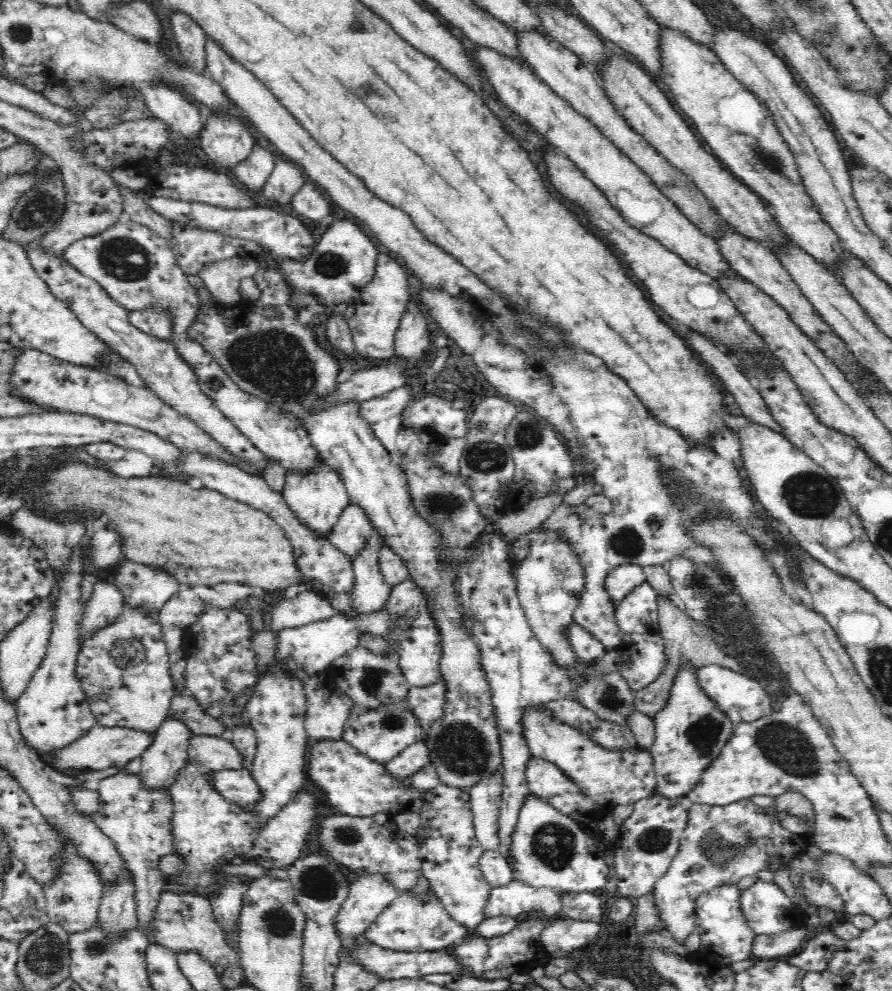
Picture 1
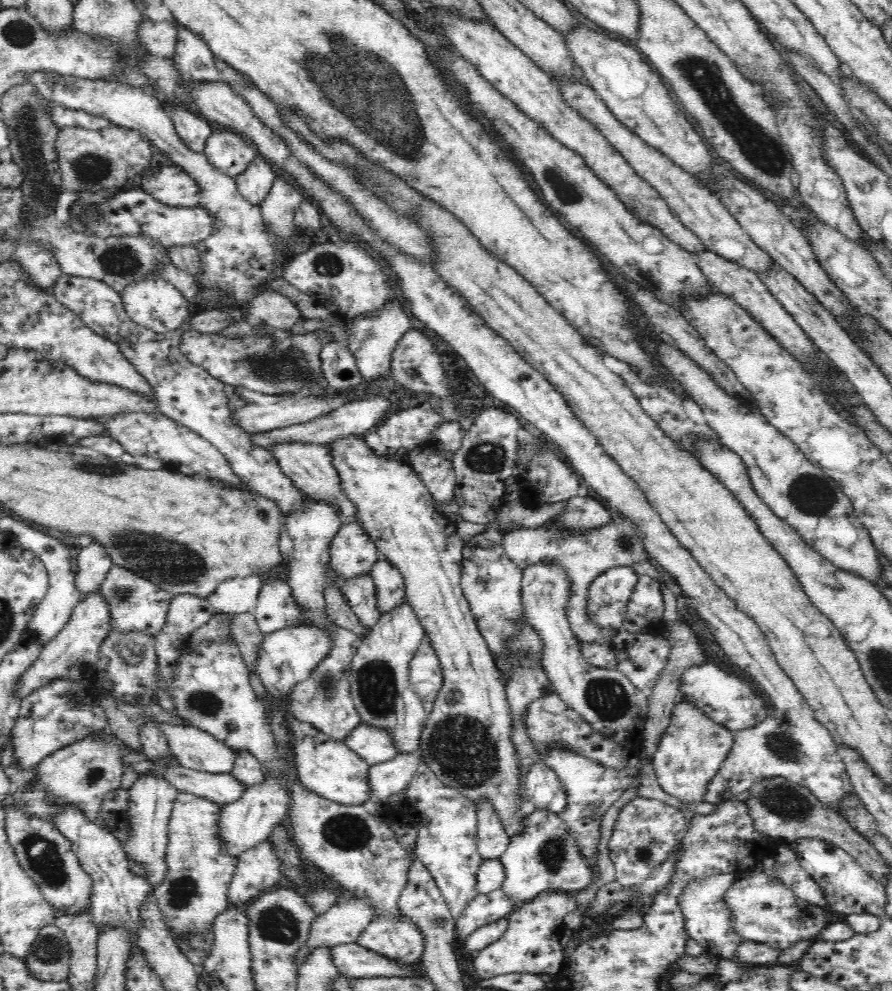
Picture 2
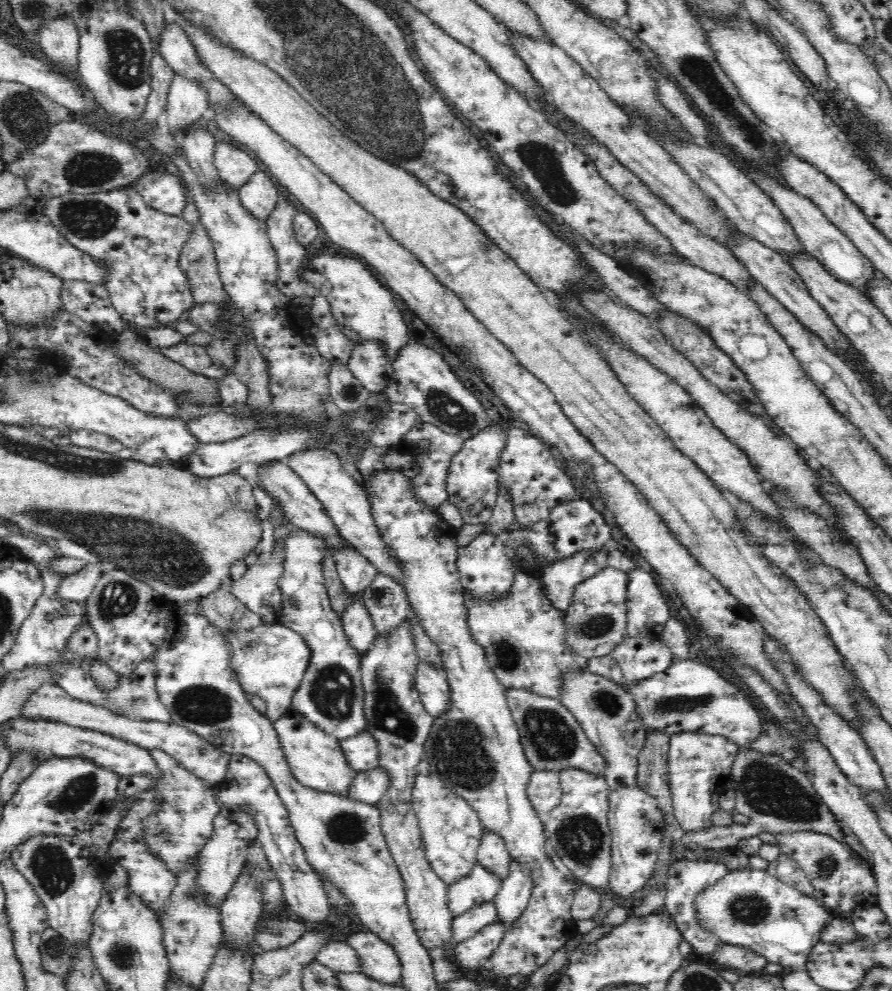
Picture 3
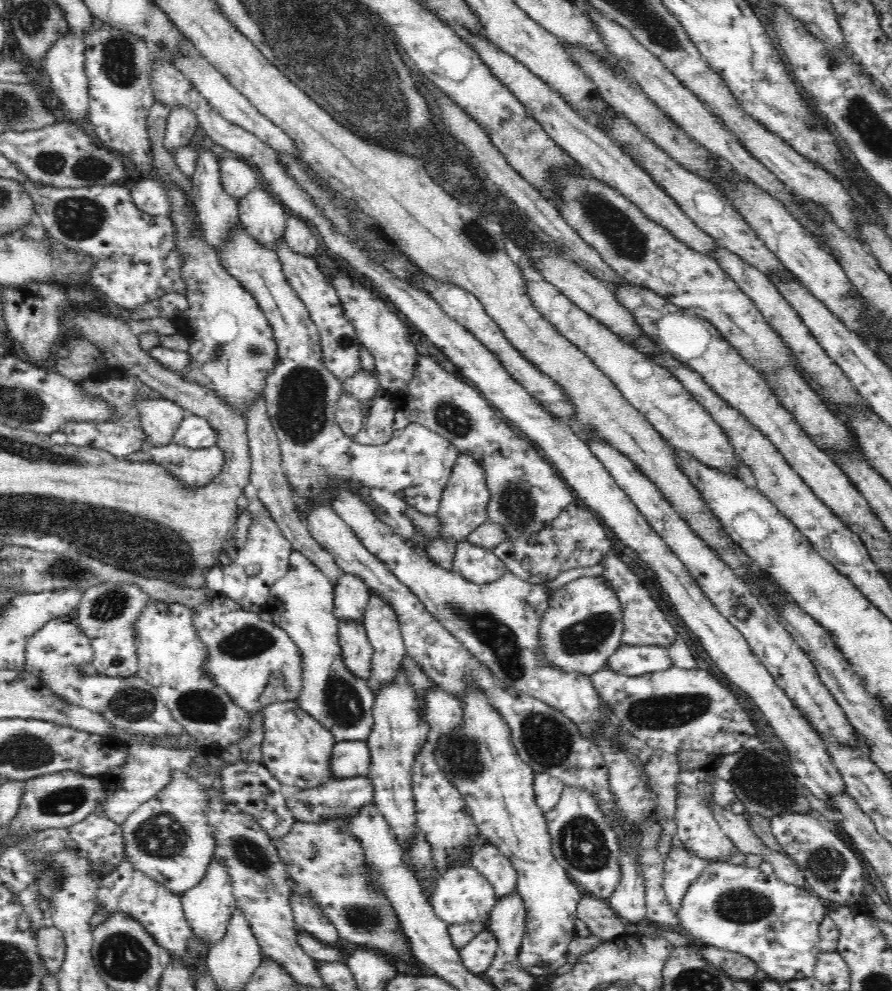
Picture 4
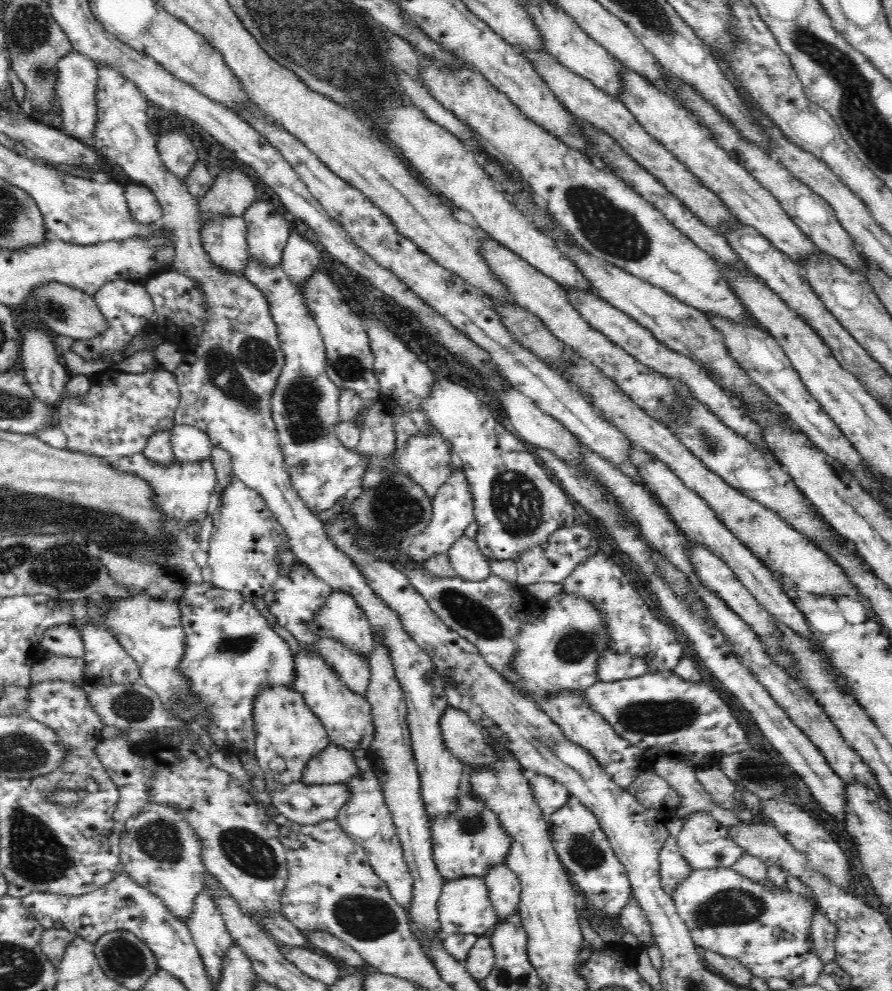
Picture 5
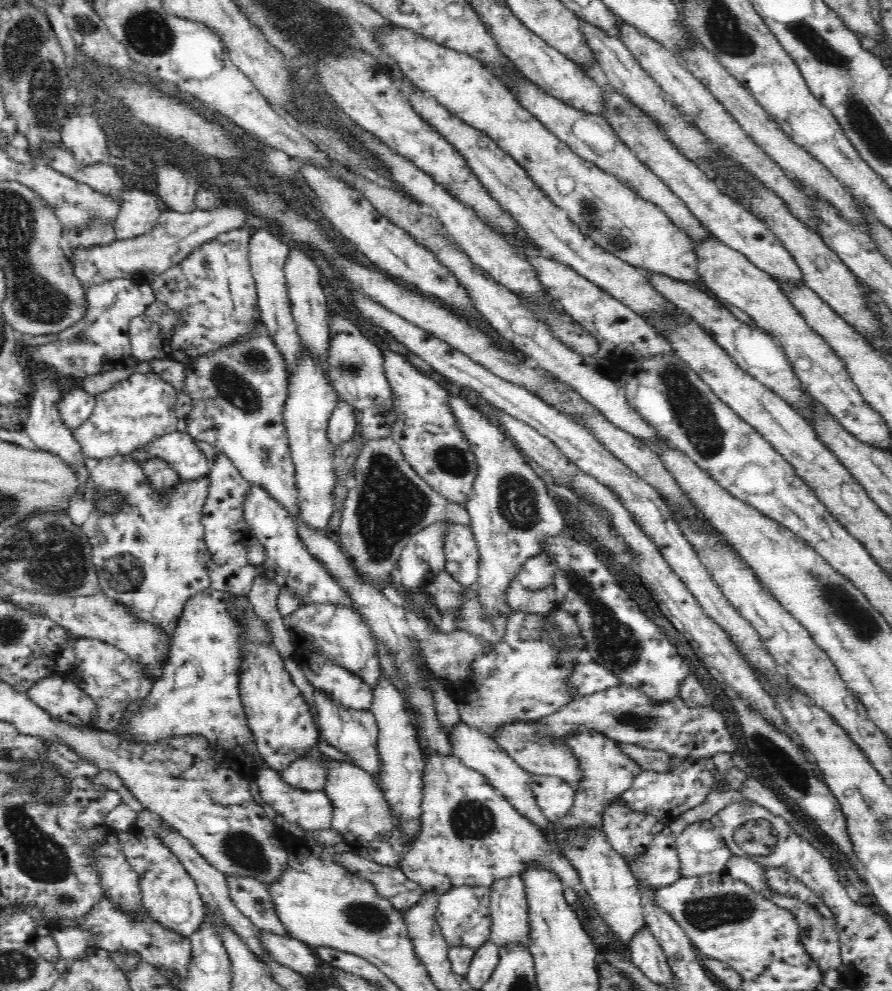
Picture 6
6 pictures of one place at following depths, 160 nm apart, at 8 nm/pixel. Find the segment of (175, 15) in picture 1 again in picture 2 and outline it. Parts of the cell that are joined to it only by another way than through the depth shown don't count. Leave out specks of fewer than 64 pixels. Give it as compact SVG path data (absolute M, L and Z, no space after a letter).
M175 23L178 29L176 48L174 52L174 64L182 75L185 84L196 81L218 81L219 73L214 64L214 53L211 48L192 30Z

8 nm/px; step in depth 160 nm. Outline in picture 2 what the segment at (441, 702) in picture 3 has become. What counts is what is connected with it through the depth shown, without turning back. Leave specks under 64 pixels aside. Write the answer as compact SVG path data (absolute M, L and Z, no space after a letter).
M427 635L420 640L416 654L408 664L409 679L418 696L433 704L443 684L441 664Z

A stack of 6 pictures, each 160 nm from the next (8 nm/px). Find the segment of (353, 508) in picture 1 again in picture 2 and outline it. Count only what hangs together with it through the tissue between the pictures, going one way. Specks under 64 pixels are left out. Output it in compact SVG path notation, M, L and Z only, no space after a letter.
M360 522L342 523L332 539L330 553L331 567L346 580L362 572L371 572L380 554Z

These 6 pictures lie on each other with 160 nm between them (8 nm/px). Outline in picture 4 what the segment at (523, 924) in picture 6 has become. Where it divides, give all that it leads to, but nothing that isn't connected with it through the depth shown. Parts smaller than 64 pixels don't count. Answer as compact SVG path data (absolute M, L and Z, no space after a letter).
M485 841L480 848L473 850L470 859L470 866L488 879L498 899L517 888L517 872L512 861L491 842Z

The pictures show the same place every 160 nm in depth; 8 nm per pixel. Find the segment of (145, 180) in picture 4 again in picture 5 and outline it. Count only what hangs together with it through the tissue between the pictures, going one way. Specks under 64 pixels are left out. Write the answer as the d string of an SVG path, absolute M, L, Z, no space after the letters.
M134 183L125 186L127 205L132 216L142 224L160 222L163 208L157 201L156 195L144 184Z

